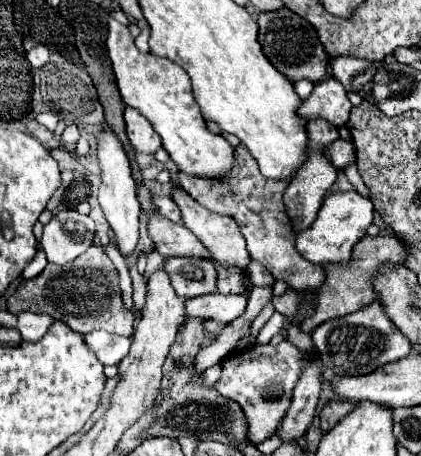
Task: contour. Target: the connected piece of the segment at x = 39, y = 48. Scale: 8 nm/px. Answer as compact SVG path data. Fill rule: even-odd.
M35 45L35 47L27 53L26 58L31 67L41 69L41 67L45 67L47 61L49 61L49 47L45 47L45 45Z

